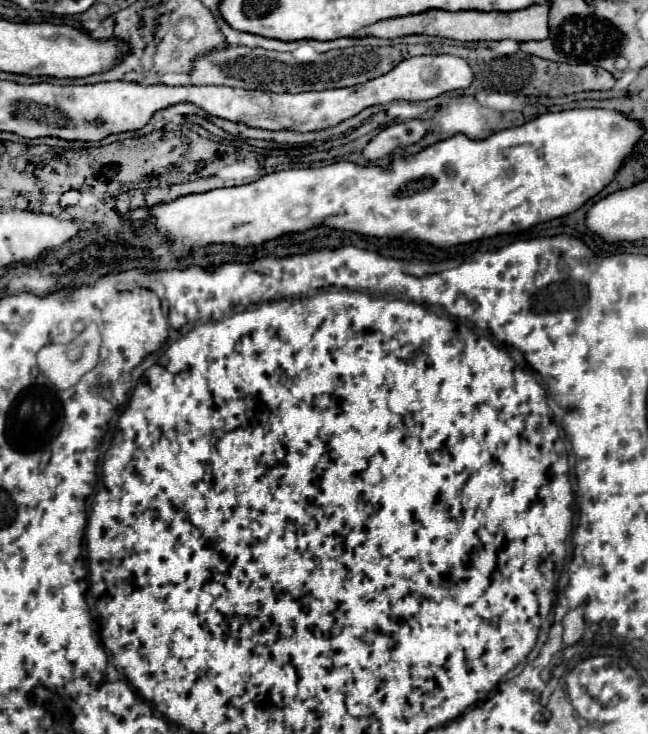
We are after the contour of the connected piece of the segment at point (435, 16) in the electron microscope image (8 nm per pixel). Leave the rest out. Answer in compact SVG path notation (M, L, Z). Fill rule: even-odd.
M532 5L528 9L512 11L512 13L484 13L484 11L442 11L442 9L430 9L426 13L418 15L408 15L408 17L392 17L378 21L370 27L366 27L366 33L372 37L384 37L384 39L394 39L394 37L404 37L404 35L436 35L436 37L448 37L448 39L458 39L458 41L502 41L502 39L514 39L514 41L544 41L550 35L548 27L548 11L550 5Z

